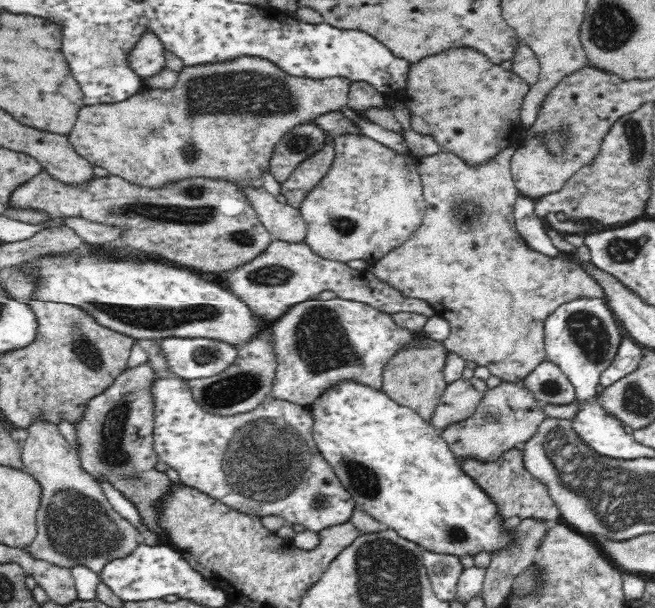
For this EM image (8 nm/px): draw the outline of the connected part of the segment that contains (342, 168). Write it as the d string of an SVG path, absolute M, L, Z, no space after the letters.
M336 134L334 136L334 162L322 182L304 198L300 210L302 220L306 222L306 238L304 244L318 258L334 260L334 262L378 262L386 254L402 248L410 236L422 226L426 216L426 198L422 190L422 180L418 174L420 156L414 152L396 152L382 142L368 138L364 134Z

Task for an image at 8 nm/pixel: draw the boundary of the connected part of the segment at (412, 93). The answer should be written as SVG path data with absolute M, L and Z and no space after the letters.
M458 46L410 64L404 104L416 116L424 118L430 134L444 152L452 152L468 164L478 166L494 158L500 150L518 144L518 134L524 128L520 110L528 92L530 84L516 72L494 64L480 50Z

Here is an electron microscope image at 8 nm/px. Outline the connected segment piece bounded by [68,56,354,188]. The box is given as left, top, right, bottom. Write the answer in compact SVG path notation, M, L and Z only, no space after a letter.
M248 56L222 64L186 66L180 72L180 80L170 90L144 90L112 106L84 106L78 112L68 140L92 166L96 164L138 186L158 188L166 182L194 176L226 180L238 186L262 186L260 172L262 168L270 170L270 156L278 140L294 126L308 124L320 114L338 112L346 106L352 82L354 80L342 76L324 80L294 78L282 72L274 62Z

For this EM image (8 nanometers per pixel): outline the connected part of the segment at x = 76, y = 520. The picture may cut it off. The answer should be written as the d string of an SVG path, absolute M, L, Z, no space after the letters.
M34 422L28 426L28 438L20 442L24 472L34 476L42 488L40 508L36 514L36 538L28 550L34 558L46 560L56 566L74 568L88 566L102 574L104 566L116 558L132 554L142 542L134 524L122 518L90 472L82 468L78 452L66 442L58 424Z

